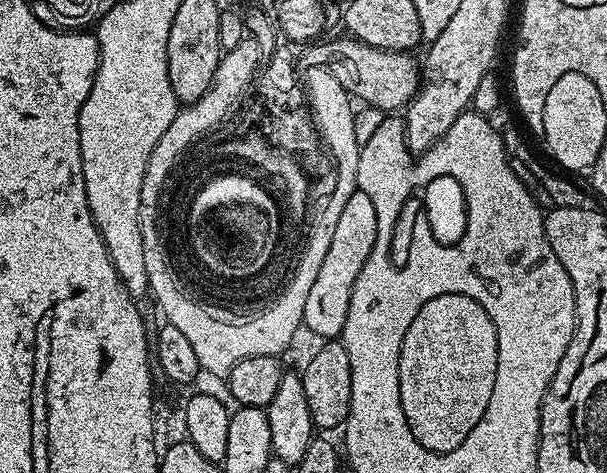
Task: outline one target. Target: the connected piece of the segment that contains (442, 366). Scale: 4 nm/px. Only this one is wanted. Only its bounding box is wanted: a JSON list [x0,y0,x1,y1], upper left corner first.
[400,296,498,450]

